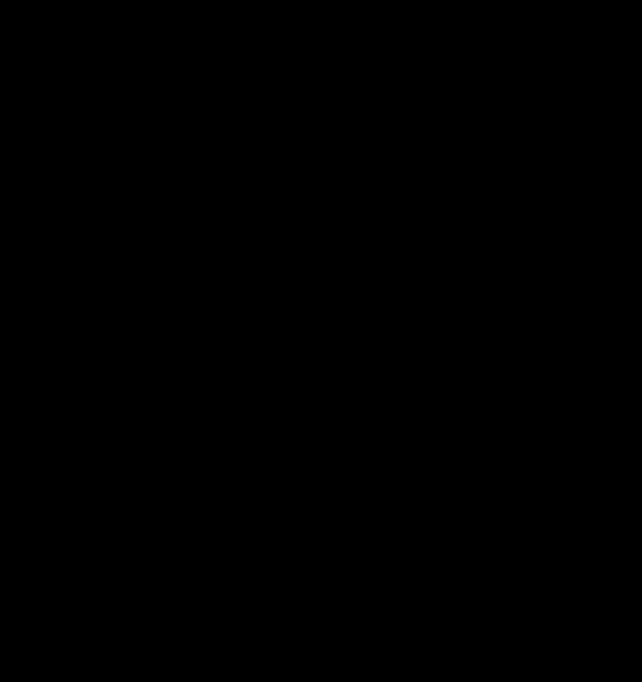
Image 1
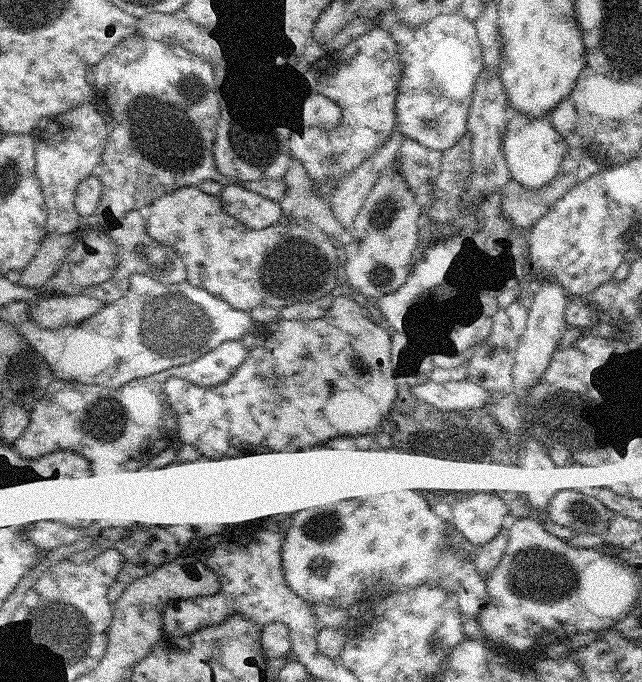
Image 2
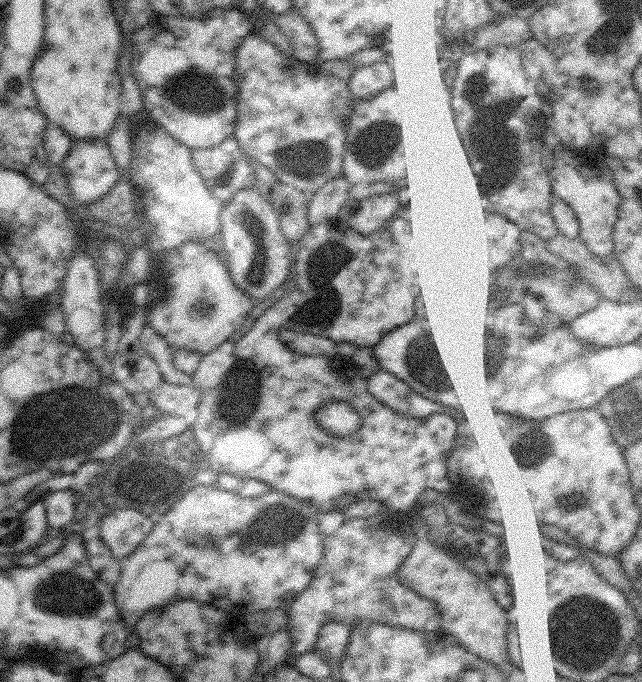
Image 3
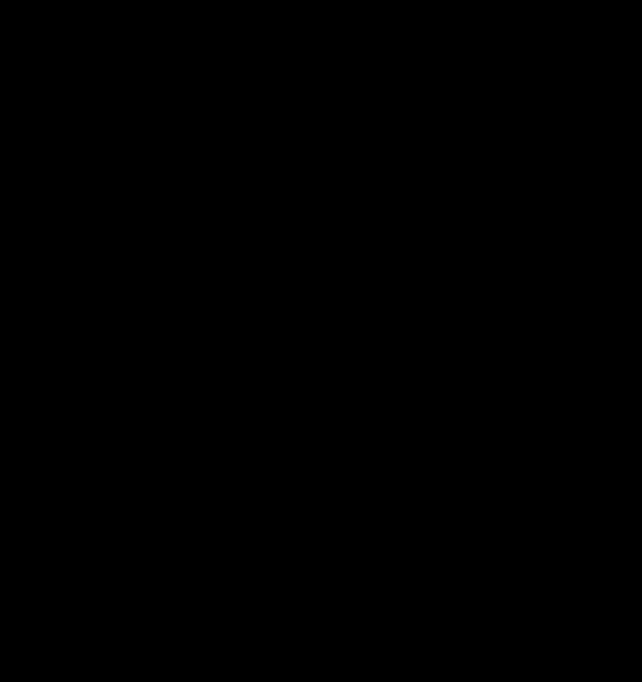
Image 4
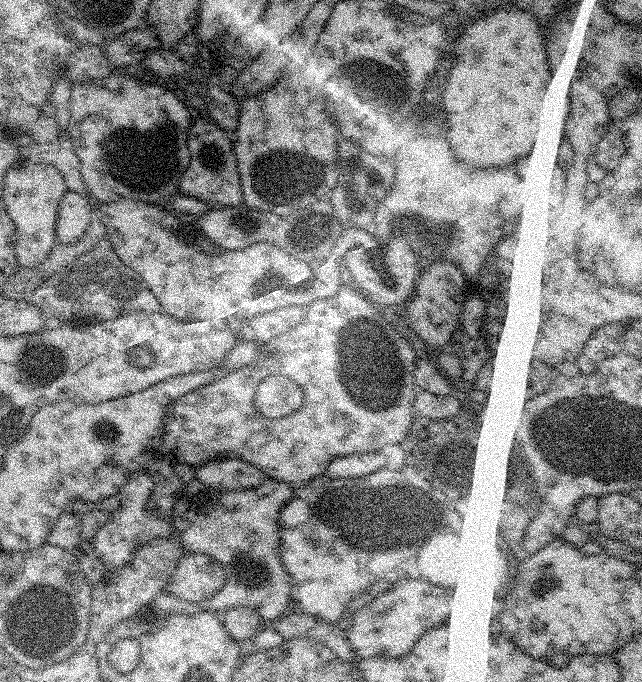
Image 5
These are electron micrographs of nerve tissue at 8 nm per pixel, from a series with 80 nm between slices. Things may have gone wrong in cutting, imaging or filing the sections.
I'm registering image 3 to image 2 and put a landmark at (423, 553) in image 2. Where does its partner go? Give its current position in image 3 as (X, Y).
(175, 562)

